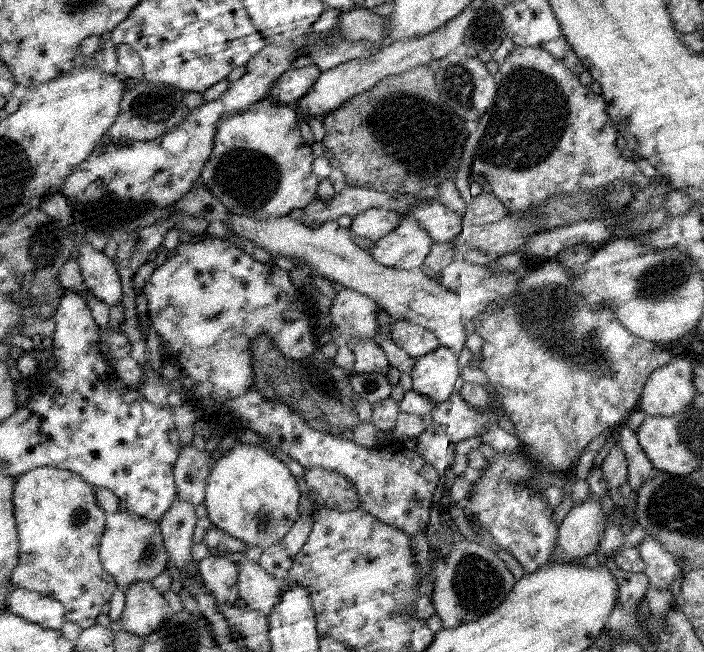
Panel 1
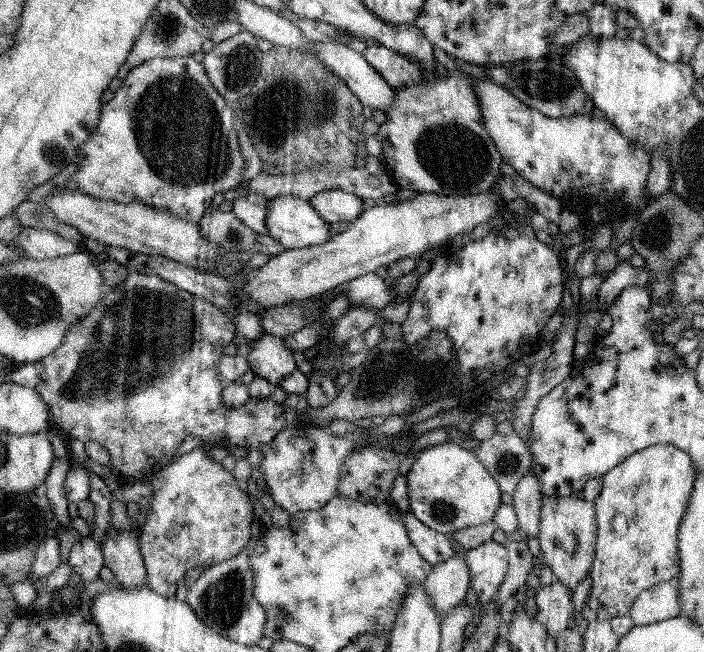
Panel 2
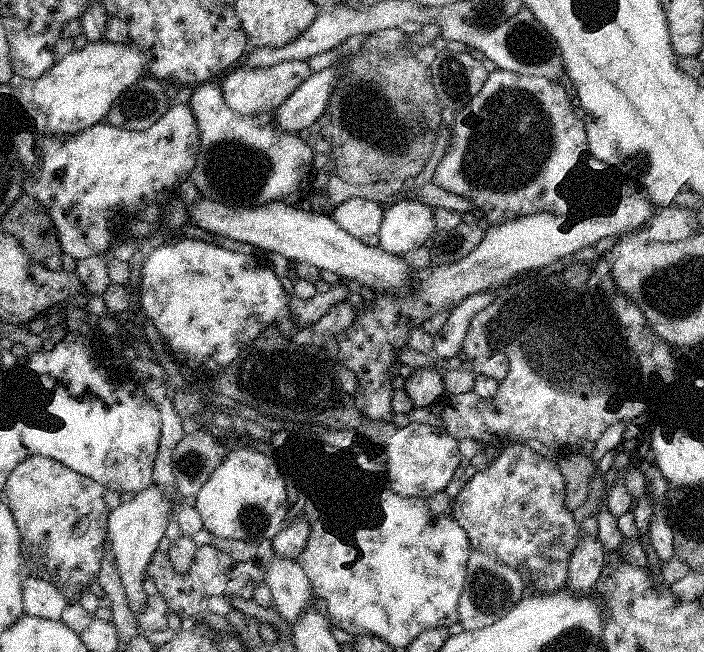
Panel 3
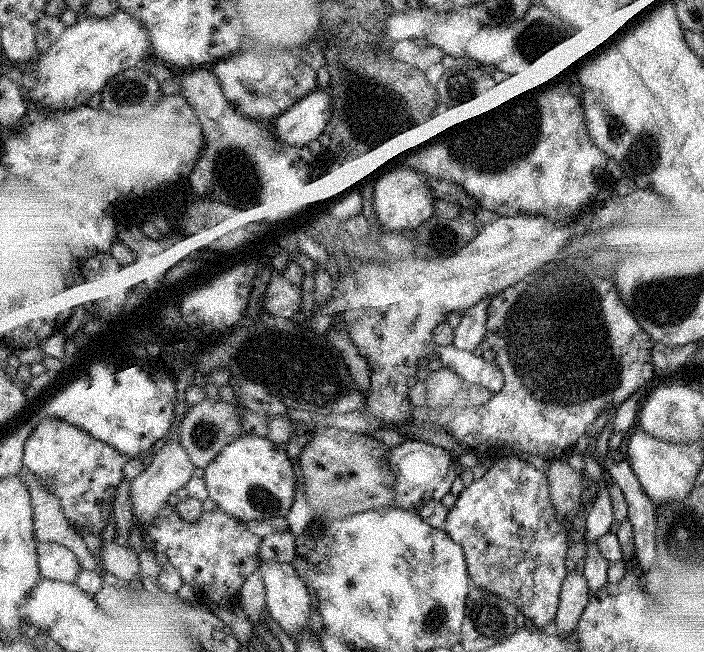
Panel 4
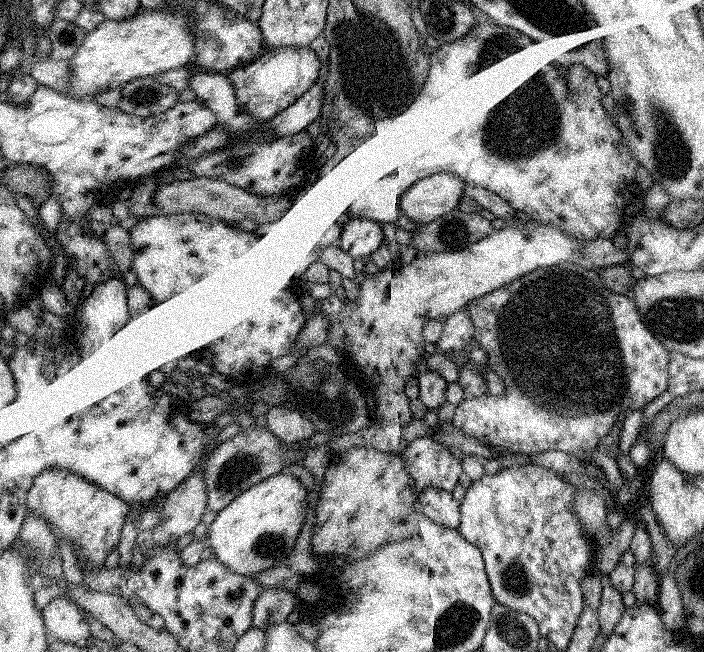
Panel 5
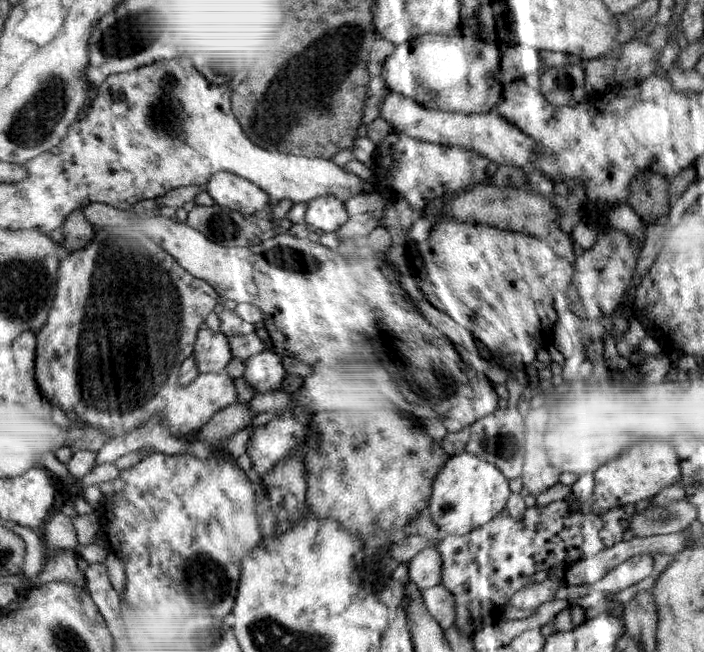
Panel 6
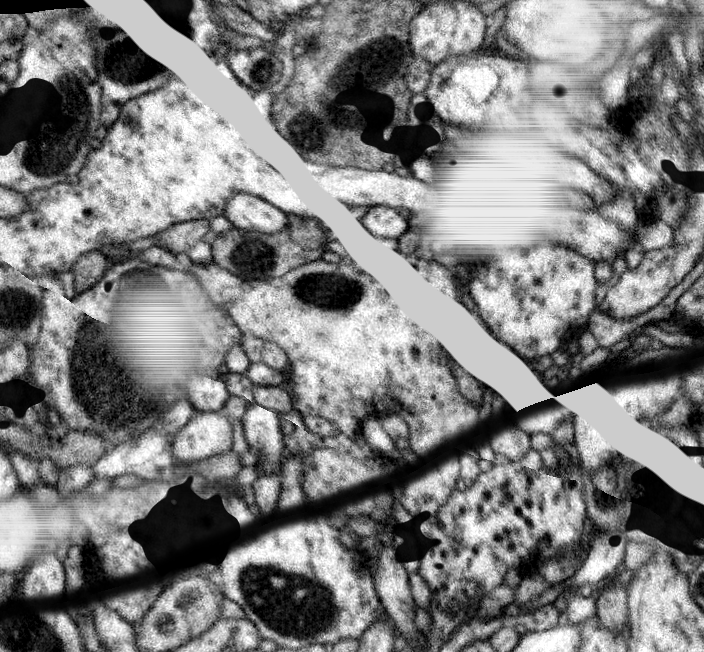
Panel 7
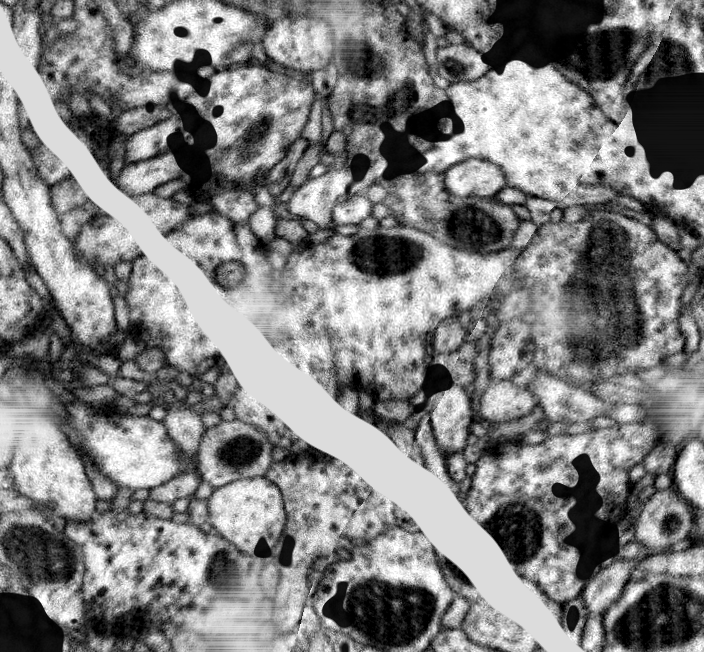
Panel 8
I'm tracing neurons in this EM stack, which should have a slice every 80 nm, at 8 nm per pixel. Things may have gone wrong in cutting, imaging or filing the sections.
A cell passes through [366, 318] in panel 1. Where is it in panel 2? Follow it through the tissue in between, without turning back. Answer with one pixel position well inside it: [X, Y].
[368, 290]

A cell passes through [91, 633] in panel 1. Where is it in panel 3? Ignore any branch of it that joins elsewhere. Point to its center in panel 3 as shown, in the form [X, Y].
[102, 637]

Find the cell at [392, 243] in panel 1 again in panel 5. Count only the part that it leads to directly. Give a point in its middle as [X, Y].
[432, 198]

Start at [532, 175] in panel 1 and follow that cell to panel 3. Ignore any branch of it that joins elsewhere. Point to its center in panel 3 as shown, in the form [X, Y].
[518, 149]

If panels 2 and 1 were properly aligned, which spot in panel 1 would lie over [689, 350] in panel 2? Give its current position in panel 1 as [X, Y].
[21, 371]

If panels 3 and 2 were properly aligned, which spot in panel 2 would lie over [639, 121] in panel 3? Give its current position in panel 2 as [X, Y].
[46, 99]

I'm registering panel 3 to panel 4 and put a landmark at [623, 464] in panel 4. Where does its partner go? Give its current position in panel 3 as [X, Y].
[646, 458]

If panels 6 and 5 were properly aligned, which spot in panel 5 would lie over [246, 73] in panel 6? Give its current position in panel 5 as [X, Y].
[415, 26]

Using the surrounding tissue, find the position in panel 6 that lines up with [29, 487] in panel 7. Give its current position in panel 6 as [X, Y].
[44, 467]

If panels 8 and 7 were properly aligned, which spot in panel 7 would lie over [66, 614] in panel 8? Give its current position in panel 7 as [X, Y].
[602, 553]

